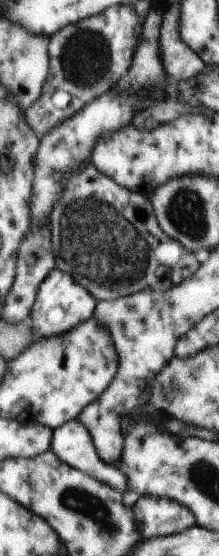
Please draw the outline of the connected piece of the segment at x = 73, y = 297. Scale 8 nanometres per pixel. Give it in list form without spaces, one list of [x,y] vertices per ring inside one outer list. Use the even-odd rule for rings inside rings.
[[[58,268],[49,272],[48,278],[40,285],[37,299],[30,314],[29,321],[38,339],[58,336],[76,329],[95,316],[100,301],[71,274]]]

